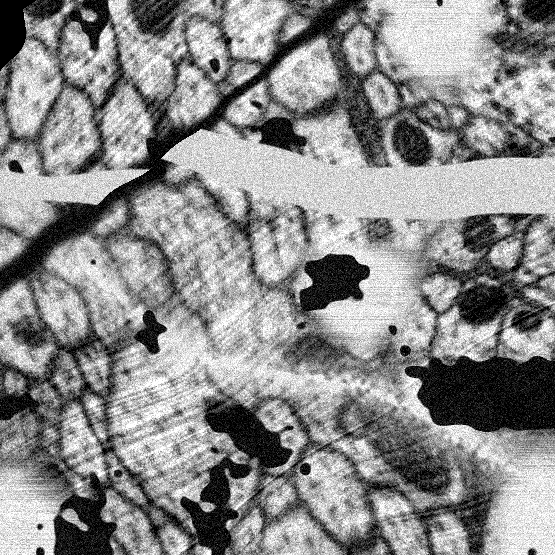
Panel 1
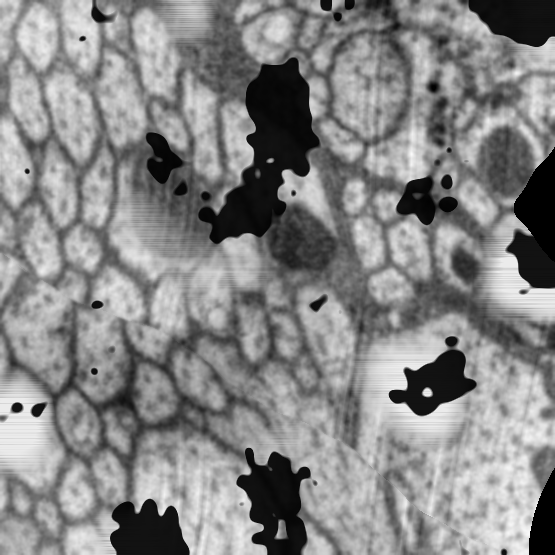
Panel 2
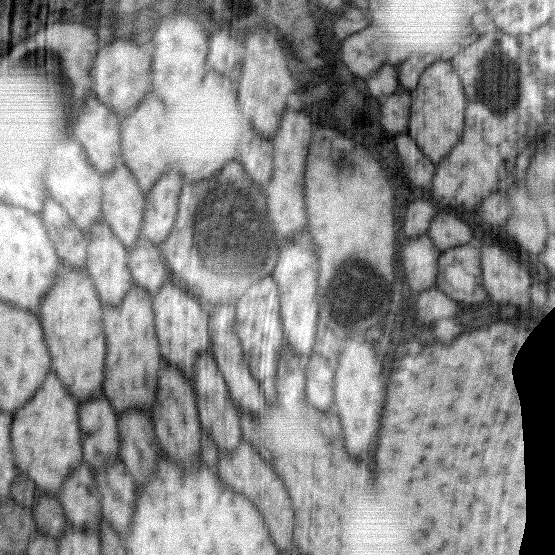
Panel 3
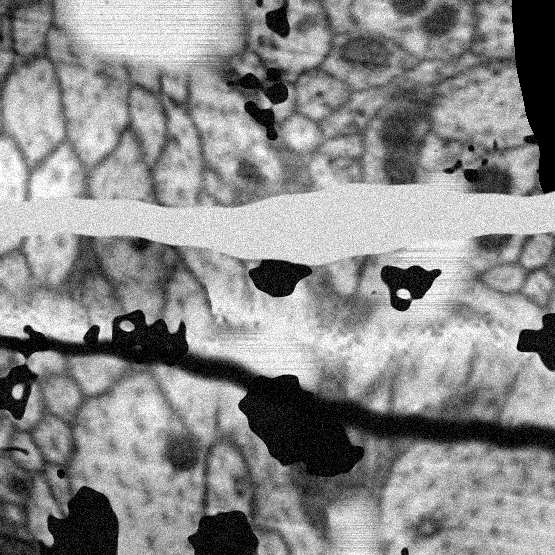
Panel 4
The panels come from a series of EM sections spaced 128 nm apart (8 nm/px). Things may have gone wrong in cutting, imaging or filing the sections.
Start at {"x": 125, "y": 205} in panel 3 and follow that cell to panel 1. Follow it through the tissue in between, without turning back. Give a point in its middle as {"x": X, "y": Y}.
{"x": 70, "y": 139}

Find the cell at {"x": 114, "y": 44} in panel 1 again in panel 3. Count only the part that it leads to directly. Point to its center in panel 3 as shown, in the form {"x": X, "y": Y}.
{"x": 151, "y": 142}

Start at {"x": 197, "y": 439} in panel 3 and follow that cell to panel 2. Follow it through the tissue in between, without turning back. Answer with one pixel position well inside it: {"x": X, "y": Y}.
{"x": 152, "y": 394}

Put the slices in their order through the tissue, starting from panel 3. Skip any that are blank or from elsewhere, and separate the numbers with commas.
3, 2, 4, 1

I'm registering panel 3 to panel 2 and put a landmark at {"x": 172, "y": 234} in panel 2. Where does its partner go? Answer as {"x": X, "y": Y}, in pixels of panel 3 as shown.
{"x": 226, "y": 245}

